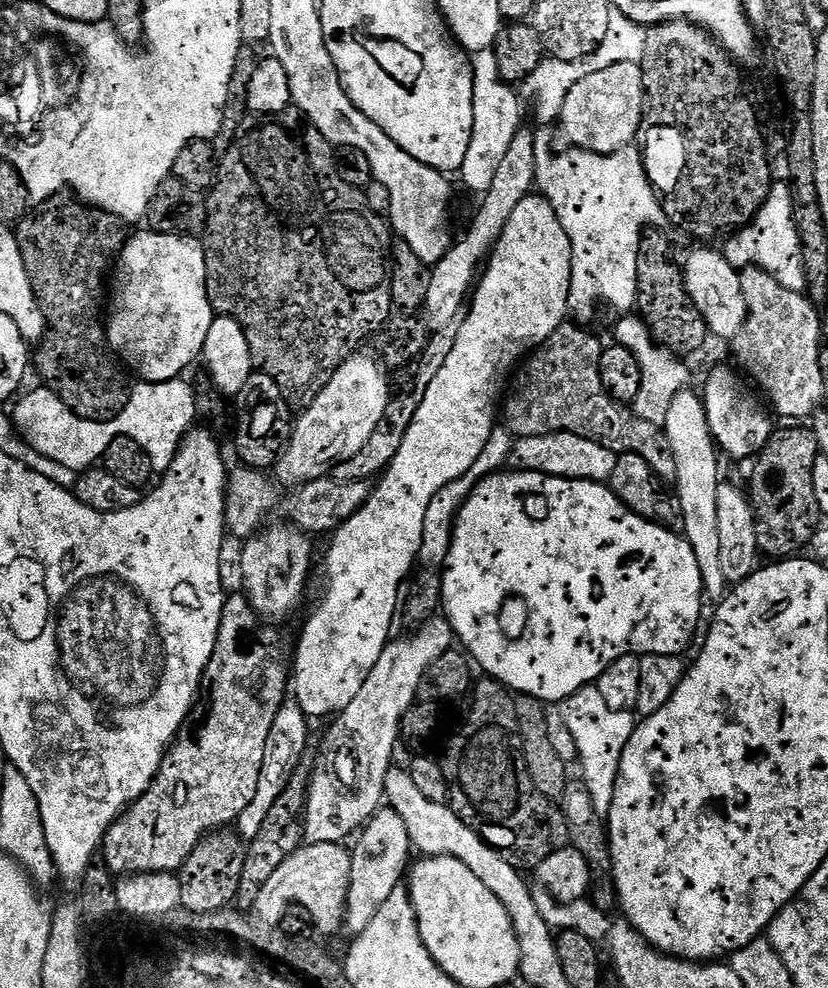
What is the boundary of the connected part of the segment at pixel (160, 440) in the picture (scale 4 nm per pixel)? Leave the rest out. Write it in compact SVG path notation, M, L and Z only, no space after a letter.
M179 378L140 388L132 400L132 416L124 420L124 432L132 432L132 440L142 445L146 454L150 454L152 467L160 474L167 472L172 465L180 443L198 420L196 394L193 385L188 385L185 380Z

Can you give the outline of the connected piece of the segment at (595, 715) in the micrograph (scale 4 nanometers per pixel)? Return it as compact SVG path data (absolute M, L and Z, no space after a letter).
M595 686L578 690L570 698L559 705L560 716L576 743L576 752L580 755L580 764L584 767L583 781L586 782L594 808L603 818L610 814L610 806L614 802L616 779L620 773L620 759L624 748L630 742L632 733L638 727L638 720L632 712L610 710L602 699L602 694Z

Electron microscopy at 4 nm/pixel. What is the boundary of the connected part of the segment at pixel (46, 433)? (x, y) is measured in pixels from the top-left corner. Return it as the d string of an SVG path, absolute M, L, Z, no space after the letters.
M39 387L28 394L23 393L17 399L19 402L15 410L12 410L13 424L17 431L32 449L38 450L51 461L59 462L62 466L67 466L77 472L84 472L95 467L111 445L108 443L108 438L100 436L102 428L97 420L82 419L75 415L51 388Z

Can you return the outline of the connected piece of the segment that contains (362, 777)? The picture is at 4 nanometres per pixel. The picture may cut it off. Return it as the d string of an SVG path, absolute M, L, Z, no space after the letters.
M447 618L430 619L408 635L412 636L393 639L384 647L384 653L374 662L374 670L370 670L366 682L362 682L362 690L358 690L354 702L331 721L332 729L320 744L320 761L315 761L308 791L305 841L309 844L347 841L346 838L363 829L383 805L385 779L394 767L392 755L396 744L398 748L401 743L402 718L406 710L417 703L426 670L454 648L452 624Z

